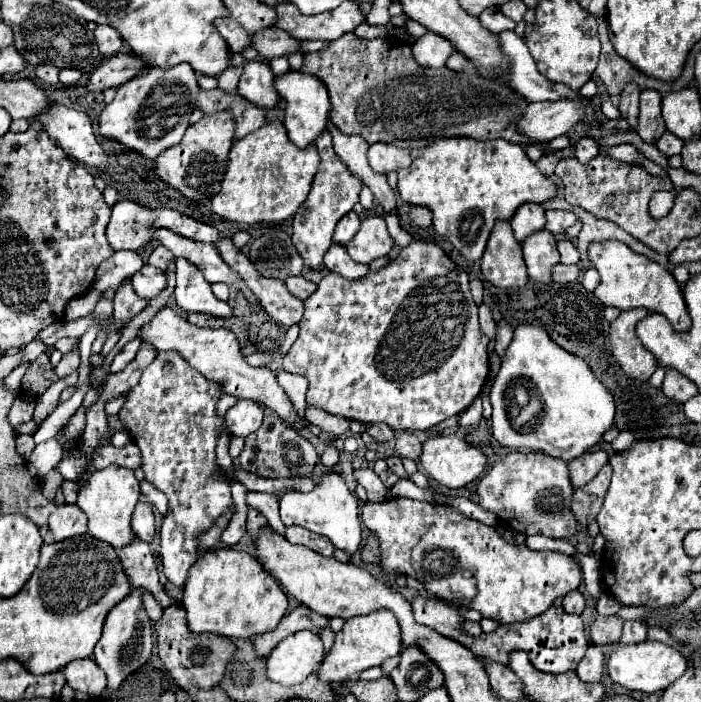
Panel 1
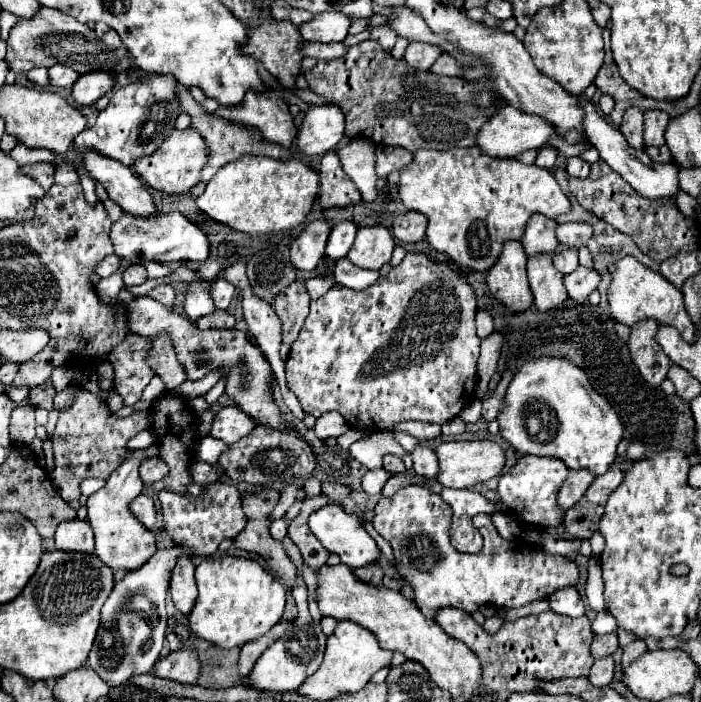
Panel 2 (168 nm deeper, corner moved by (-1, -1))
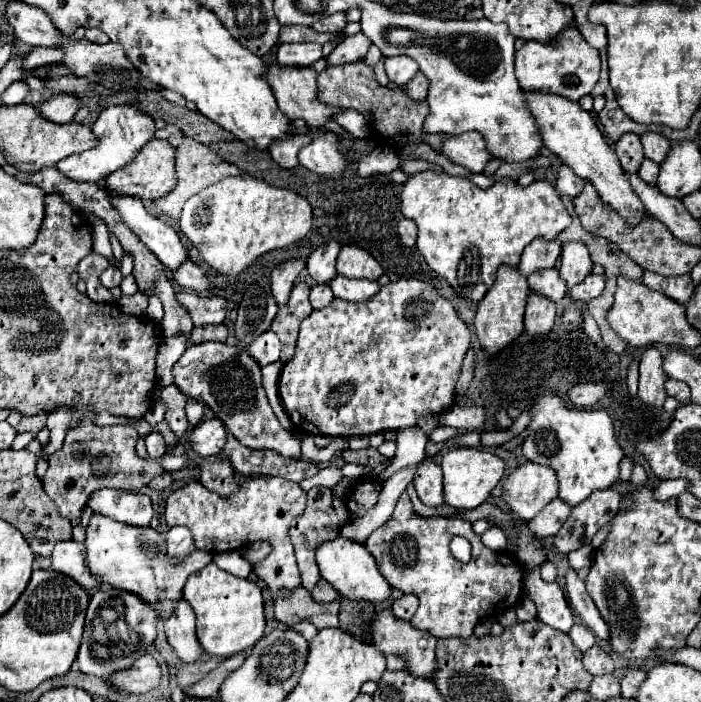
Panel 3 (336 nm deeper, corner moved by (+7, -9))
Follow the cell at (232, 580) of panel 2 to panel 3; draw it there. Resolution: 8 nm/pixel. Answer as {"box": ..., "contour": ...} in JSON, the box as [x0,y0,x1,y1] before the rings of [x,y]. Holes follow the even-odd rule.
{"box":[182,563,266,657],"contour":[[[214,563],[188,577],[182,589],[182,597],[192,605],[196,613],[196,637],[202,649],[210,655],[230,657],[244,653],[264,635],[266,617],[262,587],[248,579],[230,575]]]}

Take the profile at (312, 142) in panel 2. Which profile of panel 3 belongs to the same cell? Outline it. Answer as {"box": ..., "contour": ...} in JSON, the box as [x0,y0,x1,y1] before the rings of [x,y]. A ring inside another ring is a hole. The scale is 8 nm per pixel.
{"box":[298,131,346,177],"contour":[[[324,131],[310,145],[302,147],[298,159],[306,169],[326,177],[340,177],[346,167],[346,159],[340,153],[338,135],[332,131]]]}

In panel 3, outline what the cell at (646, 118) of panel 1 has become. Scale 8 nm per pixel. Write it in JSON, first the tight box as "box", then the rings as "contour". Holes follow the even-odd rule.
{"box":[640,133,670,163],"contour":[[[644,133],[640,135],[640,141],[644,147],[644,155],[656,163],[660,163],[670,149],[670,141],[660,133]]]}

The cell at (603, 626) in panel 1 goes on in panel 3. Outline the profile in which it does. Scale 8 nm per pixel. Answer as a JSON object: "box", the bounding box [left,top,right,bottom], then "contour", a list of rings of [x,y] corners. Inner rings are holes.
{"box":[584,645,614,675],"contour":[[[594,645],[584,653],[584,667],[592,675],[606,675],[606,673],[614,671],[614,661],[612,661],[610,653],[606,653],[600,645]]]}

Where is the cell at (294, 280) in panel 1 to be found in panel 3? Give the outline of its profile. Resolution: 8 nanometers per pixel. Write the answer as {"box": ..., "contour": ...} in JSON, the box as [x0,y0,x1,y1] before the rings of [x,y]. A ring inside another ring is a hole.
{"box":[310,285,334,309],"contour":[[[314,285],[310,291],[310,303],[314,309],[326,307],[332,299],[334,299],[334,295],[332,295],[332,289],[328,285]]]}

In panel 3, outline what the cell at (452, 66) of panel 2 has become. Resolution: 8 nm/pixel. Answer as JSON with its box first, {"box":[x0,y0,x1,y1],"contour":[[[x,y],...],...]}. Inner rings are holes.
{"box":[404,73,430,101],"contour":[[[416,73],[416,77],[404,85],[408,95],[412,99],[418,99],[418,101],[428,95],[428,87],[430,87],[430,81],[428,81],[428,77],[424,73]]]}

